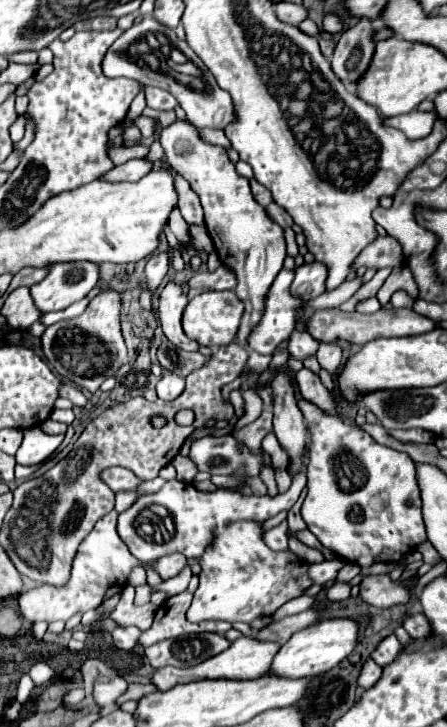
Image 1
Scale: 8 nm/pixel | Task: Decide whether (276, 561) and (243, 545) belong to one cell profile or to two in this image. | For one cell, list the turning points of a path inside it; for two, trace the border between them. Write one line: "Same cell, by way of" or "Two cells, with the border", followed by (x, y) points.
Same cell, by way of (270, 556)

